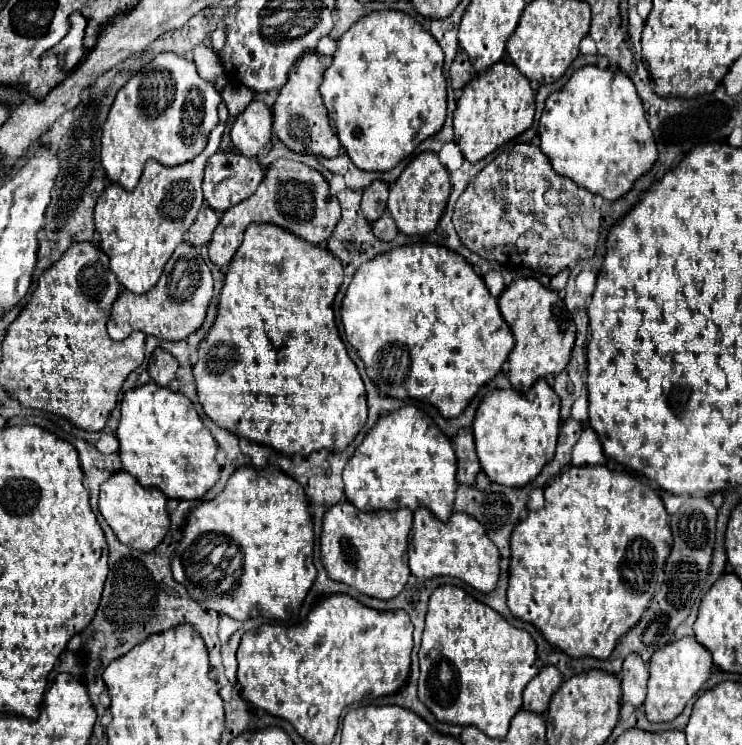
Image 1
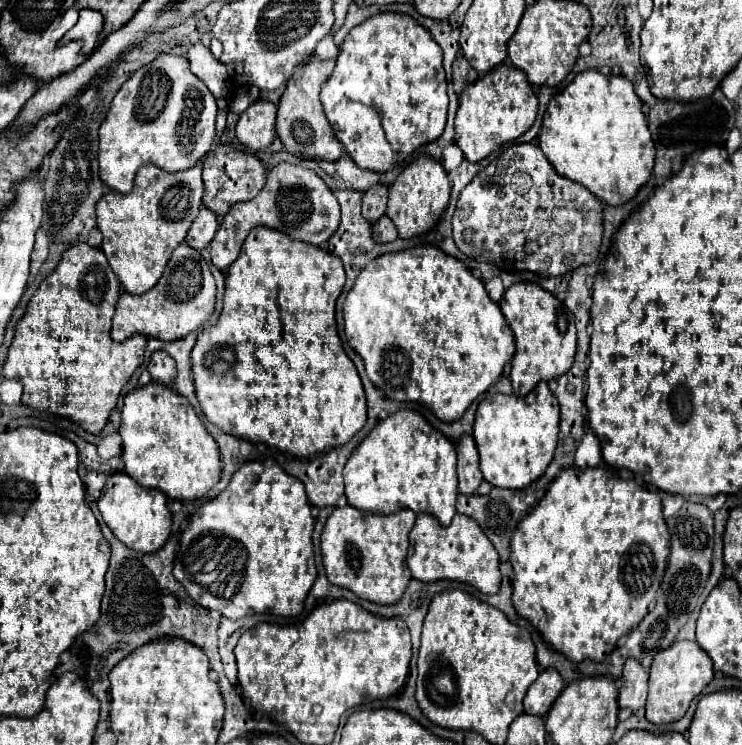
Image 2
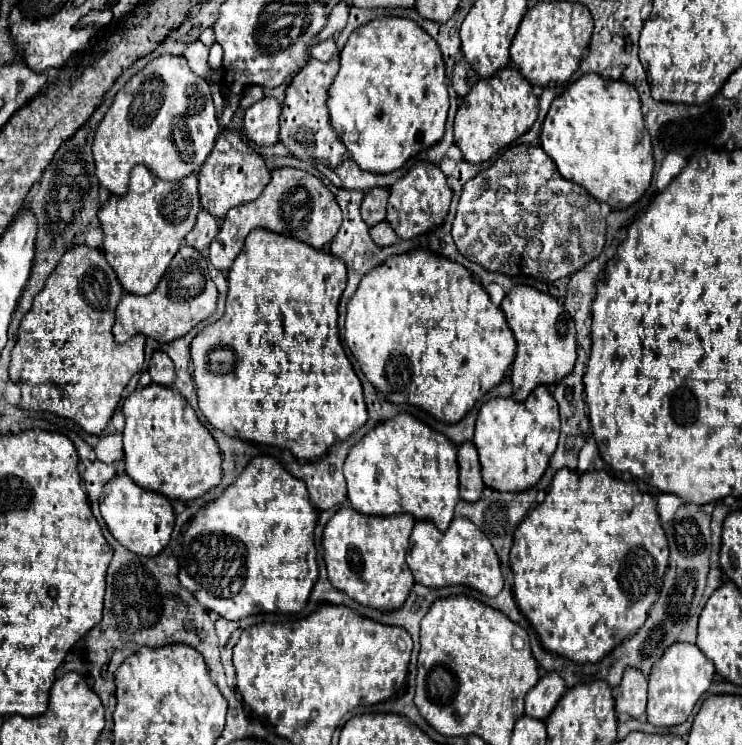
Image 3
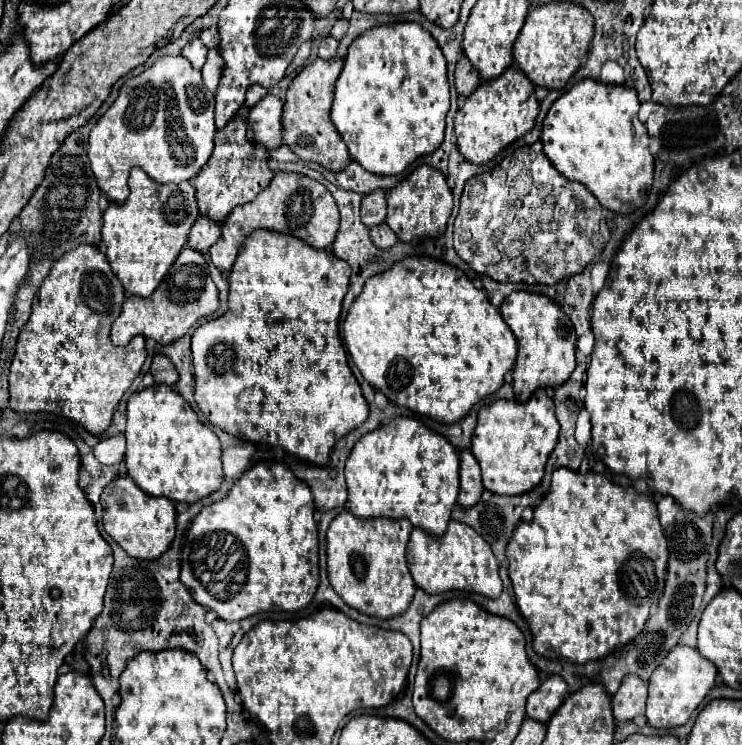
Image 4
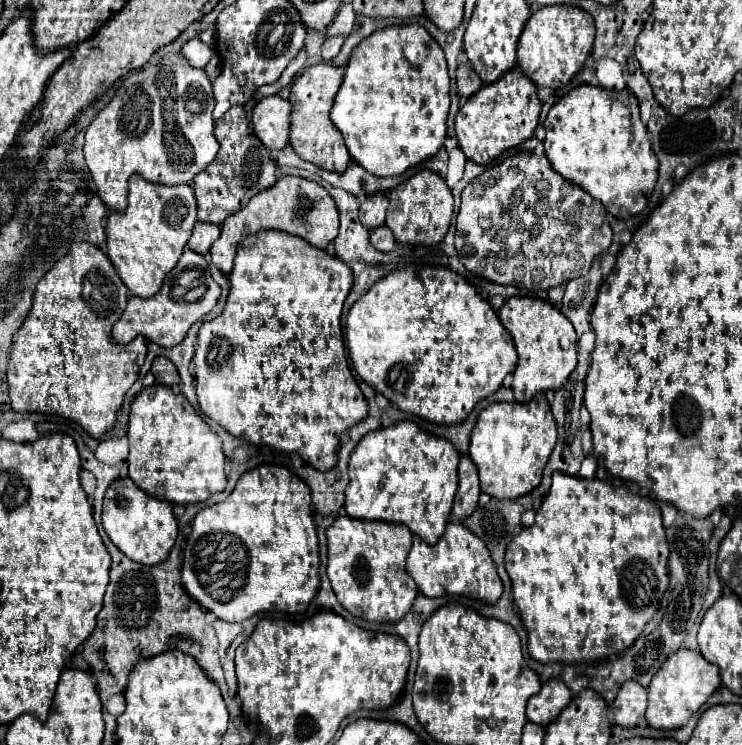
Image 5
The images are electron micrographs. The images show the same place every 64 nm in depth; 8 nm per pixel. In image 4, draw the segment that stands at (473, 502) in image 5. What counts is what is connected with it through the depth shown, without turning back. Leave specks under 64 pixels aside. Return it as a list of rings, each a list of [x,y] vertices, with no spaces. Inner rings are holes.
[[[462,450],[460,452],[460,496],[458,496],[458,504],[468,508],[480,500],[482,492],[484,492],[484,486],[482,486],[482,478],[480,478],[478,460],[474,458],[472,450]]]

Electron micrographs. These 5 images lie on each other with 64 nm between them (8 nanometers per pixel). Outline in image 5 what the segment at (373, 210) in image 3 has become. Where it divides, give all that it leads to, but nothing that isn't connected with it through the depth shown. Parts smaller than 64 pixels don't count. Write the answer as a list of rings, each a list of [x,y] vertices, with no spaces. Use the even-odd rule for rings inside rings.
[[[380,192],[372,194],[366,198],[366,202],[360,206],[360,222],[372,230],[384,224],[386,218],[386,208],[388,208],[388,198]]]

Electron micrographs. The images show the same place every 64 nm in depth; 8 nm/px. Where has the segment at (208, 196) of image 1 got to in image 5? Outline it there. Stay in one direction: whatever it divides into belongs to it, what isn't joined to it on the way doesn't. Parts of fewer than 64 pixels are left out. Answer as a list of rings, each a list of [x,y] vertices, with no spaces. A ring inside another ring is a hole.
[[[242,106],[232,108],[224,120],[216,122],[214,134],[220,144],[216,160],[204,172],[194,176],[192,188],[198,200],[198,220],[222,224],[232,212],[246,206],[252,196],[276,182],[276,162],[266,146],[250,132],[248,116]]]

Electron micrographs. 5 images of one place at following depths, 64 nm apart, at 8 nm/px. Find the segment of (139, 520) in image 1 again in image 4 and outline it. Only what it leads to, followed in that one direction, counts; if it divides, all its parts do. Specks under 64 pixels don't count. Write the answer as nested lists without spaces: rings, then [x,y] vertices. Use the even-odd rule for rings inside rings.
[[[122,476],[122,478],[112,480],[112,484],[104,488],[100,500],[104,506],[104,516],[102,516],[104,530],[130,556],[142,558],[142,560],[154,560],[168,550],[170,542],[174,540],[174,530],[176,530],[176,508],[168,498],[148,496],[128,476]]]

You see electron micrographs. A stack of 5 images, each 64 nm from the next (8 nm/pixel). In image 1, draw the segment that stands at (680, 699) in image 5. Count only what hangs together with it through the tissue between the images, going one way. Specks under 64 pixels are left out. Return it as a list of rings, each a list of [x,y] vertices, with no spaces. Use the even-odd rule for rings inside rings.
[[[684,636],[668,642],[664,648],[656,650],[650,660],[650,680],[648,694],[644,700],[644,712],[650,722],[674,720],[688,700],[702,688],[712,670],[712,654],[694,636]]]

